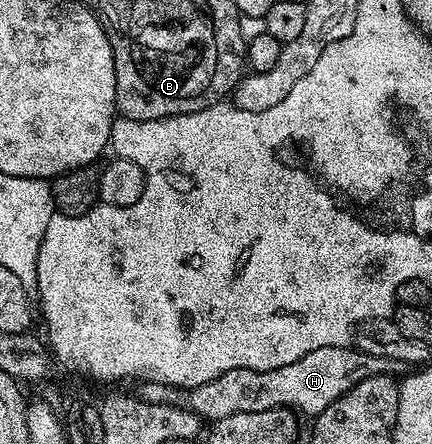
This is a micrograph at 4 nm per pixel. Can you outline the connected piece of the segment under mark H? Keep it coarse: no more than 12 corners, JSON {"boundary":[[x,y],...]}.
{"boundary":[[350,346],[284,368],[236,368],[187,389],[211,423],[285,408],[316,416],[360,380],[405,362]]}

